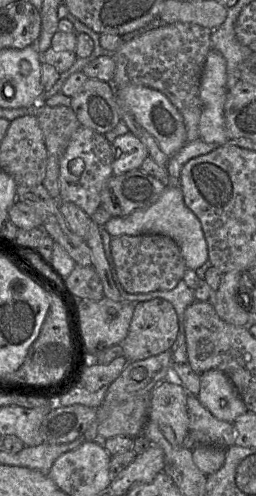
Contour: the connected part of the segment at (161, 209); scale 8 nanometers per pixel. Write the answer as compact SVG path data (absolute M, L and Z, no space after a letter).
M167 184L159 199L150 207L138 209L123 217L112 216L104 225L112 236L160 234L173 239L179 246L187 269L195 270L208 260L208 246L198 217L186 206L179 184Z

